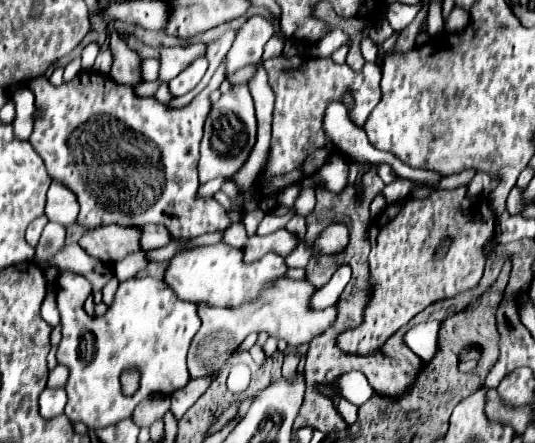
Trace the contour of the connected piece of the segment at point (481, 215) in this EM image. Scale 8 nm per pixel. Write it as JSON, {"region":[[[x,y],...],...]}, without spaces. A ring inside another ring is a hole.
{"region":[[[467,186],[427,198],[411,196],[405,200],[403,210],[398,204],[388,205],[374,223],[379,227],[385,223],[385,226],[371,240],[371,298],[365,306],[361,326],[337,338],[337,348],[343,348],[343,352],[371,354],[429,304],[477,286],[483,276],[485,246],[495,234],[495,212],[489,200],[483,196],[467,196]],[[443,242],[449,242],[449,250],[443,258],[437,258]]]}

